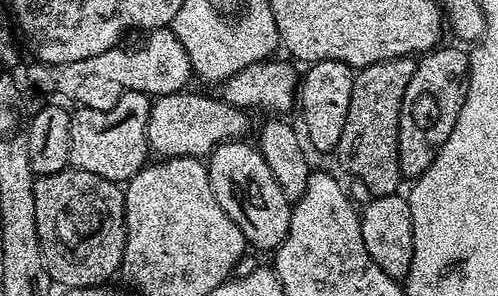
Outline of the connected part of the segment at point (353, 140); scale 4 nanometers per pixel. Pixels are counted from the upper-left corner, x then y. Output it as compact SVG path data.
M412 57L403 59L384 59L380 63L371 63L369 67L359 68L352 81L350 97L350 113L346 113L346 125L342 129L342 137L338 141L334 155L344 162L344 167L360 179L360 183L369 192L369 196L395 195L402 182L400 173L400 154L398 153L398 129L400 128L400 106L406 93L406 85L410 85L410 77L416 72L417 60Z

